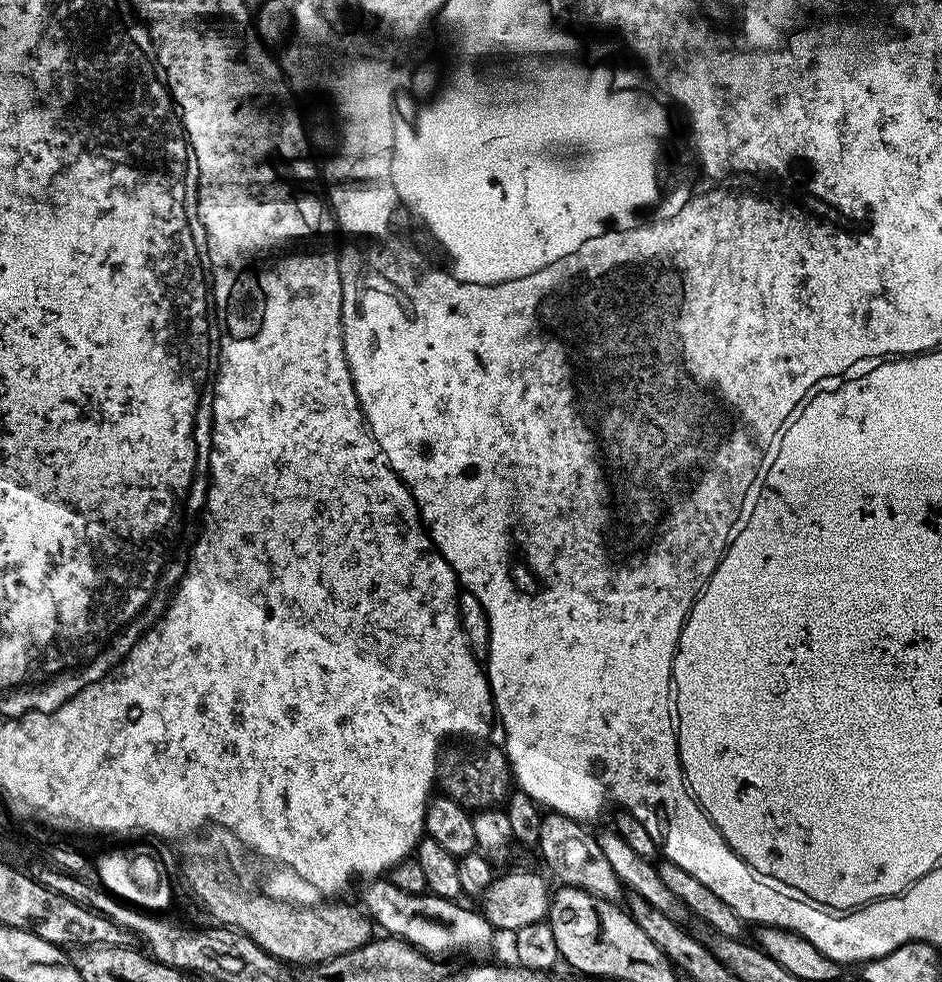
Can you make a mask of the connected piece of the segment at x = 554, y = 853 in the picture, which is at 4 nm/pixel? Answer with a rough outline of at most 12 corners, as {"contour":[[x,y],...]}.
{"contour":[[545,813],[537,851],[565,887],[624,887],[579,821]]}

